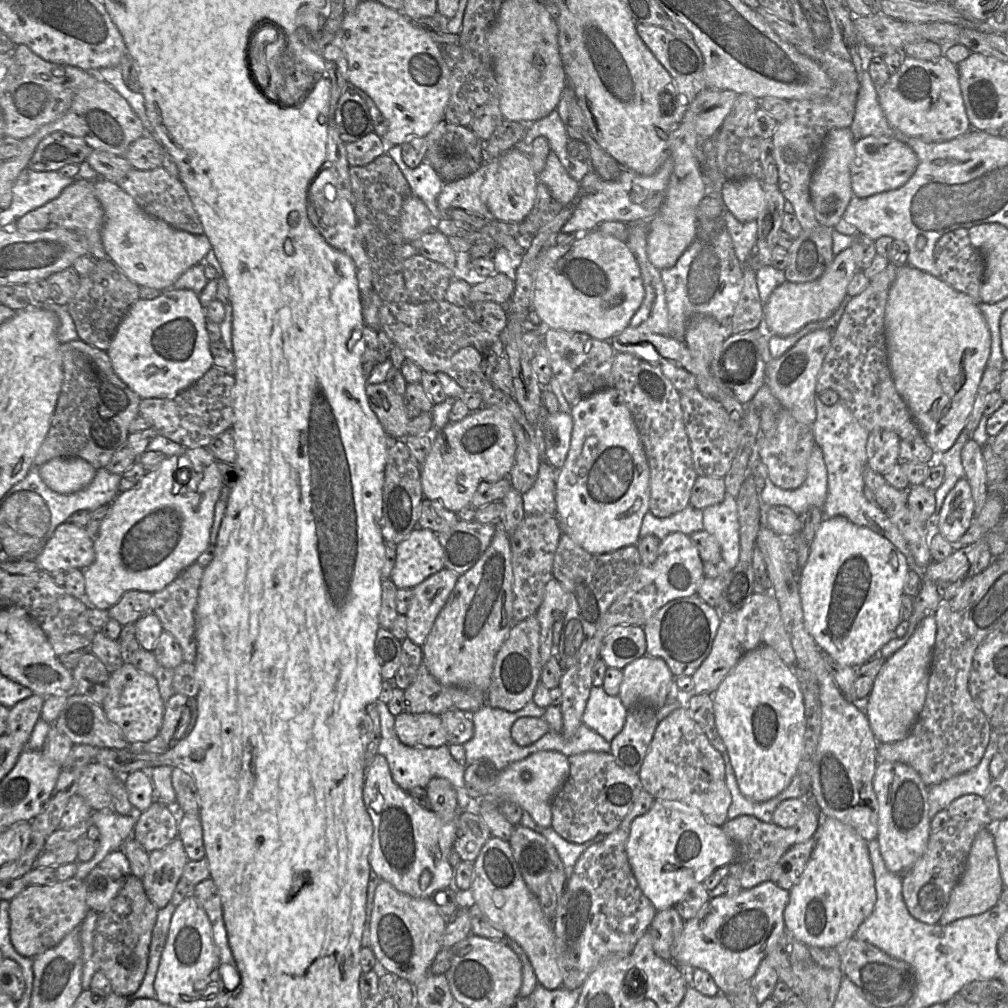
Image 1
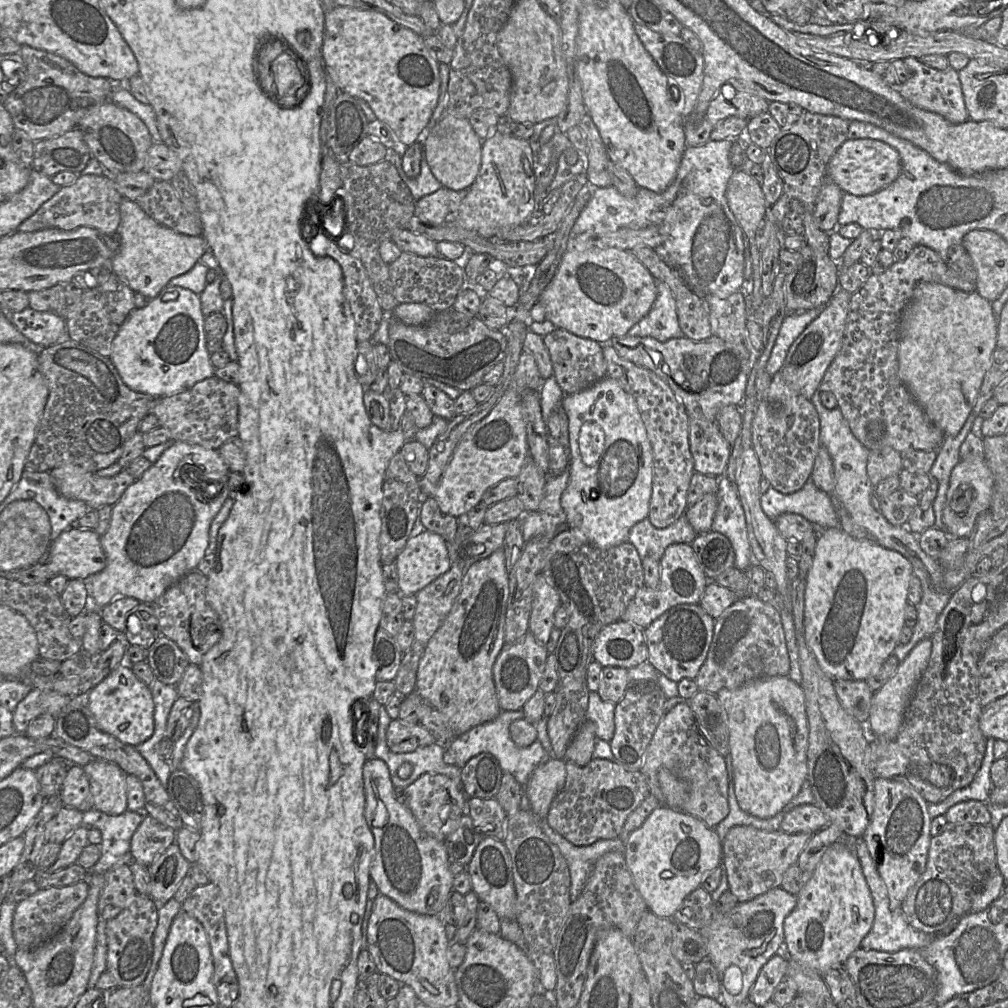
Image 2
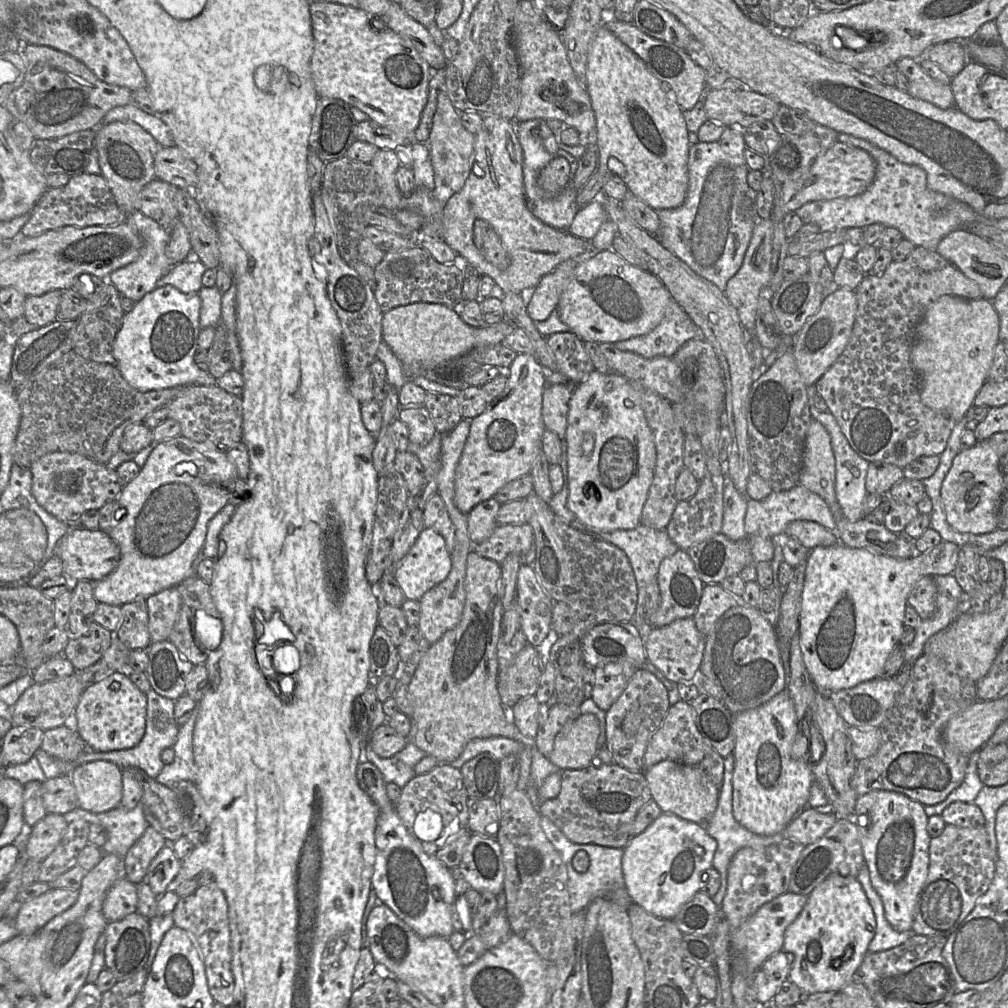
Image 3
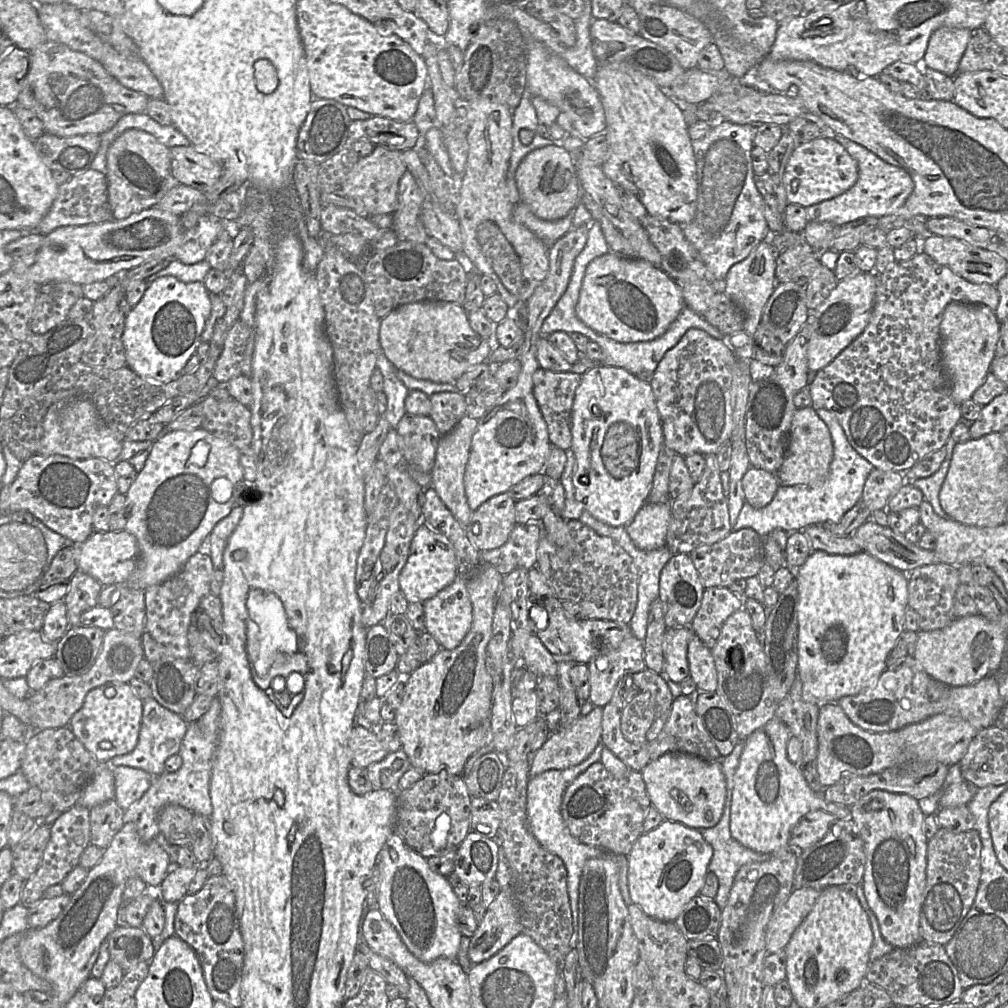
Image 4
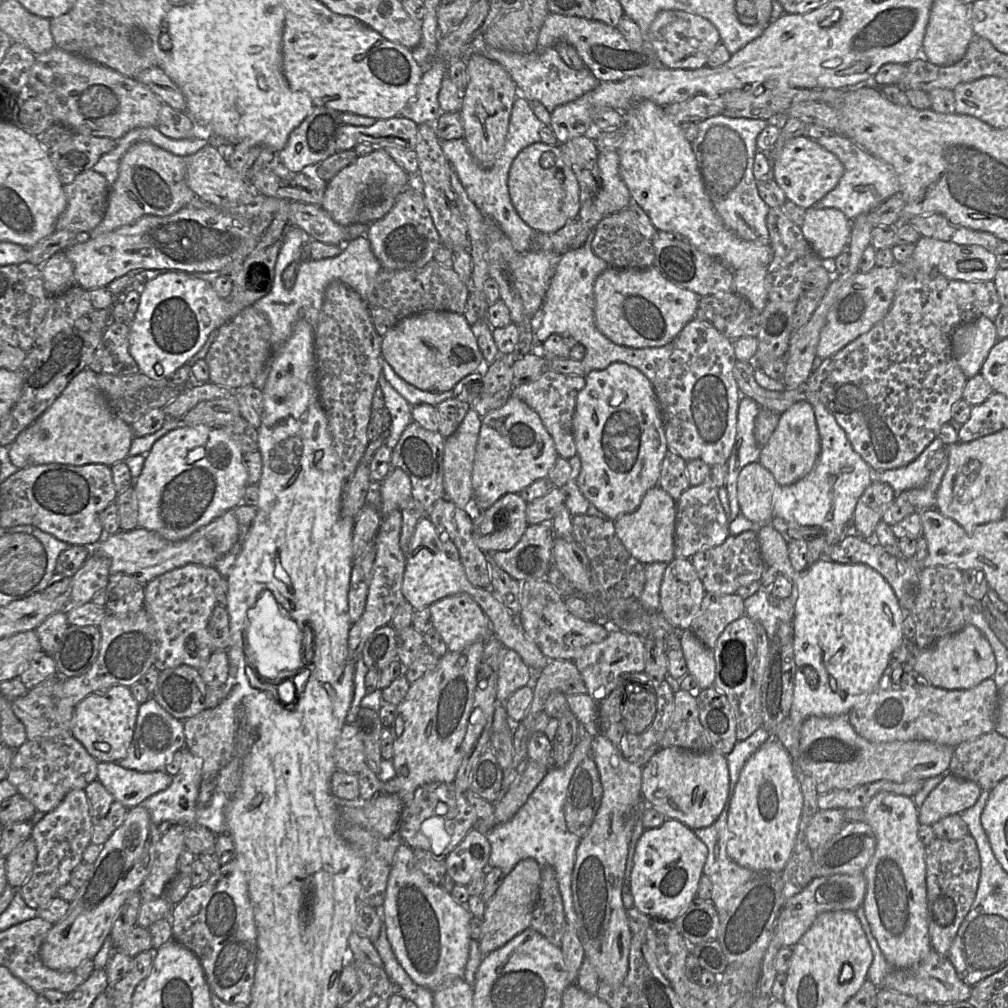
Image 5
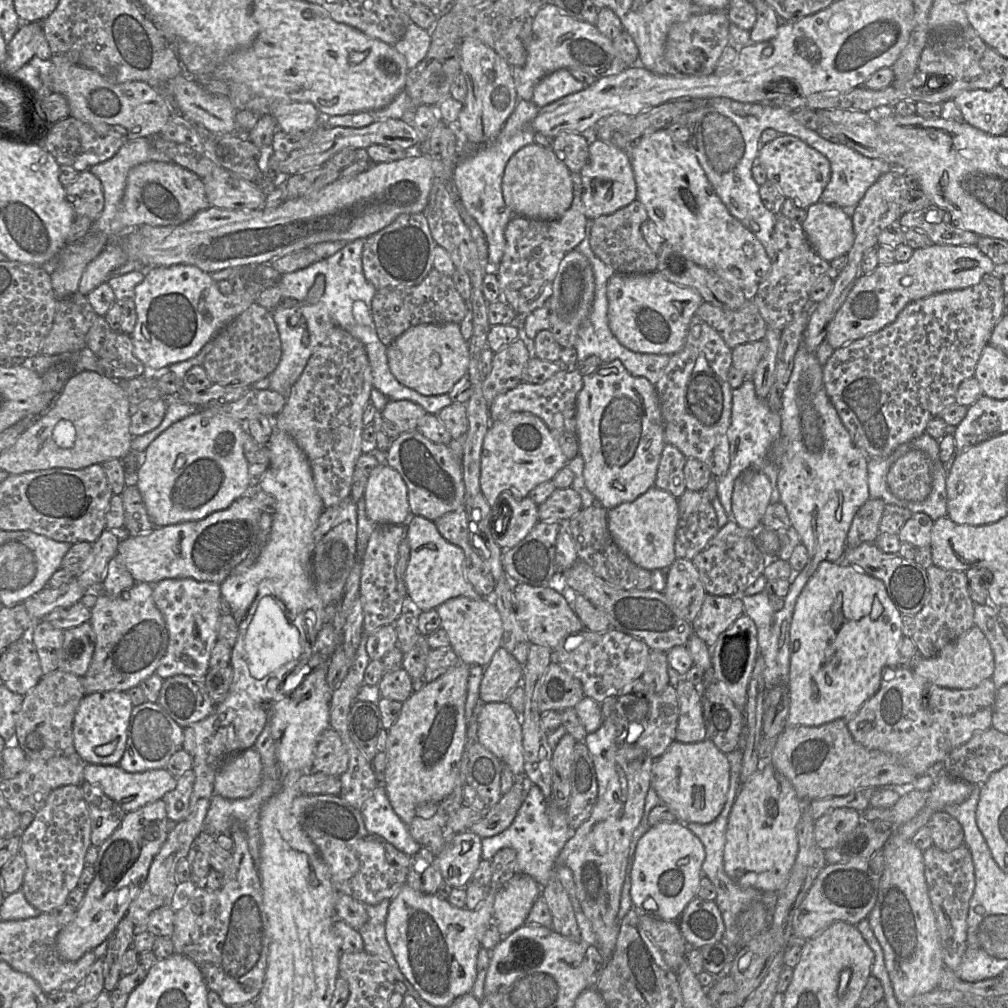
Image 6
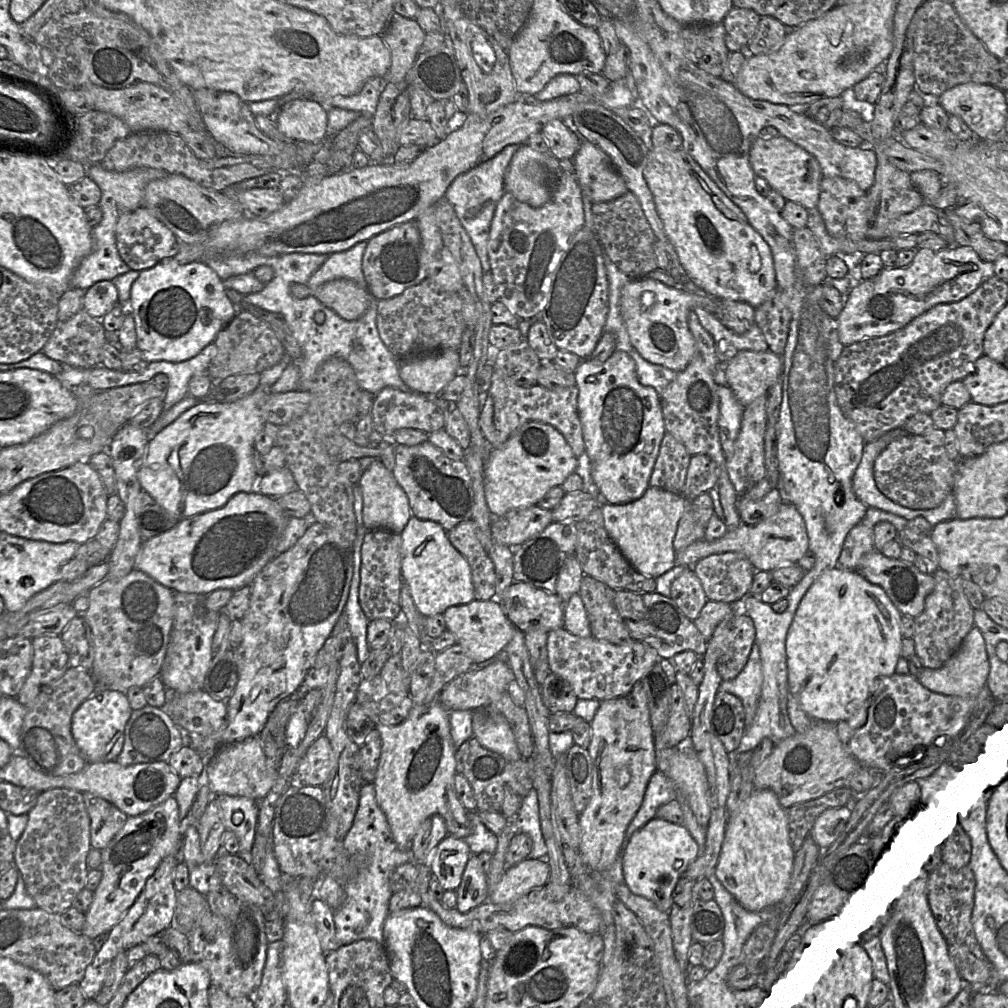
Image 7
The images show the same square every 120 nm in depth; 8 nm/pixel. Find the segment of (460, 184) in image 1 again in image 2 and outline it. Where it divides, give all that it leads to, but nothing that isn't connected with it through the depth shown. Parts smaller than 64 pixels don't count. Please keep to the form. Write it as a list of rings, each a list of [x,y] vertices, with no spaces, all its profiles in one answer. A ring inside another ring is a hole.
[[[441,187],[416,201],[414,216],[427,224],[441,225],[453,216],[468,192],[469,187],[460,191]]]

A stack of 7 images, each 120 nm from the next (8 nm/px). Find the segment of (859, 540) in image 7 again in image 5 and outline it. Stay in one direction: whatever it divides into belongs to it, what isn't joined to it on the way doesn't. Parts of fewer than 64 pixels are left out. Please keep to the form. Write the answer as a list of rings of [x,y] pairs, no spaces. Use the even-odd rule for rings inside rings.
[[[872,482],[856,505],[850,531],[865,540],[873,540],[875,529],[888,507],[895,500],[893,488],[883,482]]]

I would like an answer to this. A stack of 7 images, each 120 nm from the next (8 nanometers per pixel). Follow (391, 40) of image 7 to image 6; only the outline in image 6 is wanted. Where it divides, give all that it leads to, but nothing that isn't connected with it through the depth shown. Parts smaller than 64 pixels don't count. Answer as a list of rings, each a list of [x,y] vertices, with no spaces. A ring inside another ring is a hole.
[[[409,22],[404,36],[393,47],[405,57],[407,68],[411,70],[425,58],[430,45],[430,31]]]

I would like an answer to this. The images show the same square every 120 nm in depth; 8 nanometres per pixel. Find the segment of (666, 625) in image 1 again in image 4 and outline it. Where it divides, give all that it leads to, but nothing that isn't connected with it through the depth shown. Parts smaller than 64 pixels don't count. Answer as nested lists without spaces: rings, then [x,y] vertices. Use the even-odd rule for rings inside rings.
[[[690,626],[669,628],[663,643],[664,672],[680,684],[690,676],[687,649],[690,639],[696,636]]]

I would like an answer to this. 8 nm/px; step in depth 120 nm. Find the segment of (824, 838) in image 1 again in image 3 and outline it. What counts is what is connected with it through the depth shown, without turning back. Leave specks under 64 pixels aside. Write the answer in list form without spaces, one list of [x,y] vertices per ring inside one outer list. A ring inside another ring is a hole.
[[[829,875],[807,896],[804,908],[785,930],[783,951],[792,959],[787,980],[795,983],[804,995],[840,992],[855,979],[875,929],[873,909],[859,880]]]

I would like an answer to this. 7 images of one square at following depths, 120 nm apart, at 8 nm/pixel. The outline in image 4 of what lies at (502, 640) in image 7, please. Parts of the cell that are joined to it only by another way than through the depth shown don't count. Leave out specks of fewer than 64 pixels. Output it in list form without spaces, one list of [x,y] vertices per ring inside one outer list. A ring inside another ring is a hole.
[[[457,574],[452,584],[423,602],[425,631],[430,633],[443,649],[460,645],[472,624],[472,604],[467,591],[467,579]]]

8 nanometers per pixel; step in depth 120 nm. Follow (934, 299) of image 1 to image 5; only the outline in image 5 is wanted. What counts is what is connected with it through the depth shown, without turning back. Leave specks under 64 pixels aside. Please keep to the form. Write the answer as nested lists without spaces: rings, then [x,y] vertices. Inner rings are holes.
[[[985,316],[955,329],[951,335],[952,350],[967,379],[980,373],[984,361],[998,340],[994,322]]]

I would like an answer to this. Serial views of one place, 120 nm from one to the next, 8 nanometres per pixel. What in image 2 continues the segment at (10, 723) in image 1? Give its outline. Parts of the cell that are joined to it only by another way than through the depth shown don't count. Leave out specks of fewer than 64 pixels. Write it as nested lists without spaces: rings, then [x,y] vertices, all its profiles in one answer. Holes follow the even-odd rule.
[[[32,689],[12,713],[16,734],[25,734],[29,724],[42,714],[49,713],[56,718],[70,699],[54,691]]]

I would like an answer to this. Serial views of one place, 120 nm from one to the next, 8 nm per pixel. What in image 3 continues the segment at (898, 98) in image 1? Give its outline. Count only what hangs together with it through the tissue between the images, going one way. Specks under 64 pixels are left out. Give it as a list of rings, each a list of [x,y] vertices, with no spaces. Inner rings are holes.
[[[906,57],[895,64],[895,68],[909,80],[908,93],[941,109],[954,107],[955,101],[951,86],[930,77],[920,65],[920,60]]]

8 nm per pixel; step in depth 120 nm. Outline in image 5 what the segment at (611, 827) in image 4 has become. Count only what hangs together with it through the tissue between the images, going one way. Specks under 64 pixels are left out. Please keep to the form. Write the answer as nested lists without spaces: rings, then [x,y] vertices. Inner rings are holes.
[[[586,757],[575,769],[567,790],[564,813],[568,830],[583,838],[600,807],[603,788],[592,757]]]

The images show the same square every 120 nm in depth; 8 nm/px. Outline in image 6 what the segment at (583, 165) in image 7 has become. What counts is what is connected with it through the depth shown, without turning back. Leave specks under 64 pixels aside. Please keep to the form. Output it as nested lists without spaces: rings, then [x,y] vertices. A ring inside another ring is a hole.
[[[596,140],[589,144],[589,158],[580,171],[581,199],[587,219],[612,214],[636,199],[636,183],[629,156],[612,144]]]

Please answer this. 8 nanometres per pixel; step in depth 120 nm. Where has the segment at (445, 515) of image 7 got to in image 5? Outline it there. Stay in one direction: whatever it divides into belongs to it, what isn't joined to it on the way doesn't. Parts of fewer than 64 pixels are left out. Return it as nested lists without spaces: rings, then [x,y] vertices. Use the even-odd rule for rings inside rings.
[[[411,422],[403,430],[392,450],[392,467],[403,470],[409,476],[412,486],[411,496],[420,502],[426,515],[437,500],[445,498],[443,486],[444,440],[445,438],[438,431],[429,431],[417,423]]]

